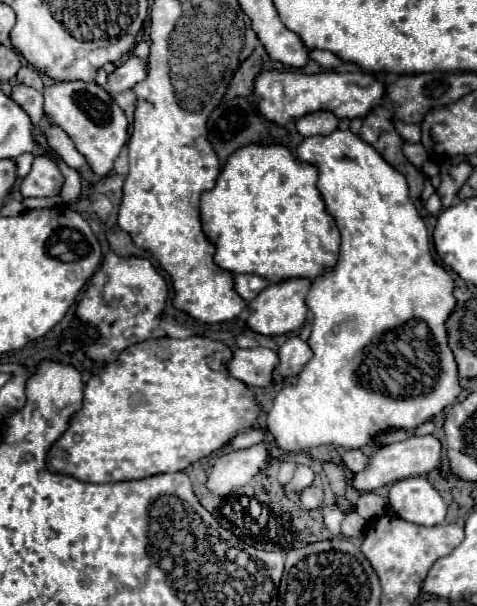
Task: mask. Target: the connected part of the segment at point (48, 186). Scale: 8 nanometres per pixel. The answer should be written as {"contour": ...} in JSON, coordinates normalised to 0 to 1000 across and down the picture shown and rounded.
{"contour":[[[88,254],[88,257],[71,261],[63,287],[42,304],[42,317],[50,327],[117,323],[117,320],[126,320],[130,304],[134,304],[134,290],[130,290],[122,271],[105,257]]]}

